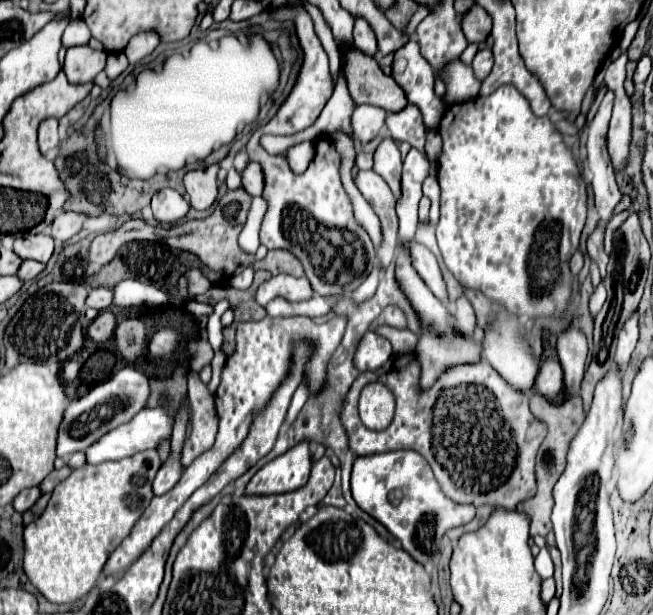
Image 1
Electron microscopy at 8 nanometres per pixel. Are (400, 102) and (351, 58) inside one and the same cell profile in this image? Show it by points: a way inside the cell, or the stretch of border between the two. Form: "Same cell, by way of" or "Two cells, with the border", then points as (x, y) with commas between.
Same cell, by way of (370, 71)

